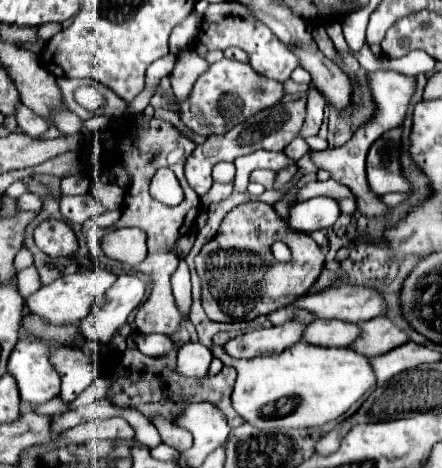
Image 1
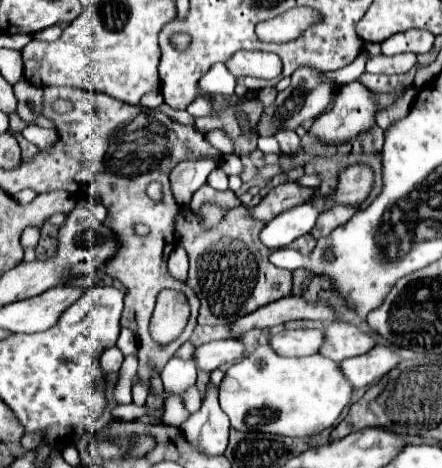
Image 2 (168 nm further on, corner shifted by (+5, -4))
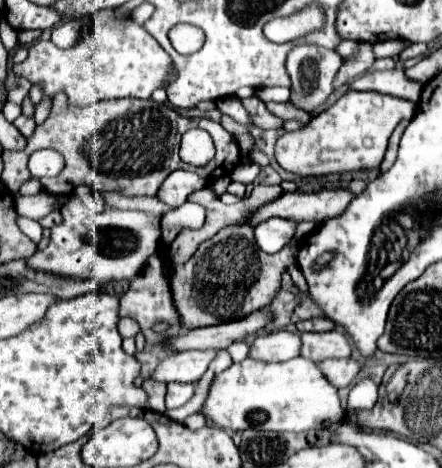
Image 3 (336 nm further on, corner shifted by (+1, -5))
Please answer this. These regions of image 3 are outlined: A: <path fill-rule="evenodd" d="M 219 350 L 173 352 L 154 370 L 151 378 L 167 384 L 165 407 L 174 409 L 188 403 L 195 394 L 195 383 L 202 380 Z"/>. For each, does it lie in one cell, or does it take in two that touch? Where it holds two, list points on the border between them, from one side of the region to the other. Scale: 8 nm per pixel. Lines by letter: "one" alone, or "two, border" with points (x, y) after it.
A: two, border (167, 384), (171, 381), (191, 382), (194, 384)

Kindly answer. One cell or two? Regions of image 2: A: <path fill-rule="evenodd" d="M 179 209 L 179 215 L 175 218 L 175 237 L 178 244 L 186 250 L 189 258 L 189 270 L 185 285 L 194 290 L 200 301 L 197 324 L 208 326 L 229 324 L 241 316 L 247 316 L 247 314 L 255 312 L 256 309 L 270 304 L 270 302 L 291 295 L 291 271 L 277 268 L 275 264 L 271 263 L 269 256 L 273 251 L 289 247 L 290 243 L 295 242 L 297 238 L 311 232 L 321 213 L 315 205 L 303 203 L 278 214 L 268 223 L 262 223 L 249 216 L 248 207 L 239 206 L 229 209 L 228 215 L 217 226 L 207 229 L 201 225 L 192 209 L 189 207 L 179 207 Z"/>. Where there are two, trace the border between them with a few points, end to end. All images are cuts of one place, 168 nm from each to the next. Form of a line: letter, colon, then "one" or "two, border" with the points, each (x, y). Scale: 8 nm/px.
A: two, border (263, 223), (258, 236), (272, 251)

